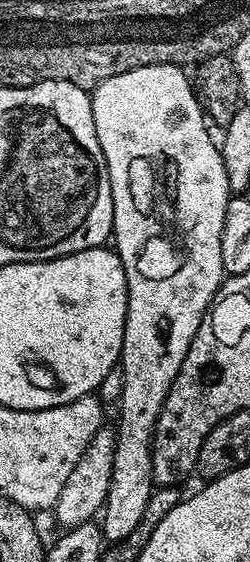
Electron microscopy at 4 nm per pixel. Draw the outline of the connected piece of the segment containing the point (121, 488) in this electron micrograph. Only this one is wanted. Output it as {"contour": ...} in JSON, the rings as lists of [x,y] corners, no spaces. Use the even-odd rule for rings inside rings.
{"contour":[[[156,65],[156,66],[144,66],[138,67],[136,70],[126,71],[125,74],[114,75],[113,78],[108,78],[102,82],[95,89],[91,90],[90,96],[92,99],[92,110],[94,111],[94,127],[98,131],[98,143],[100,144],[102,155],[106,159],[106,167],[108,168],[108,178],[110,179],[110,191],[112,192],[112,237],[114,238],[114,248],[117,255],[122,259],[122,267],[126,271],[126,283],[128,284],[128,310],[126,311],[126,323],[124,324],[124,338],[122,339],[122,351],[120,352],[120,363],[118,366],[118,372],[121,373],[124,378],[122,379],[122,391],[118,398],[118,406],[120,405],[120,427],[115,431],[116,438],[116,451],[114,453],[114,467],[112,468],[112,482],[108,488],[108,498],[104,500],[104,507],[102,510],[102,537],[105,542],[119,543],[133,533],[138,527],[138,523],[142,523],[142,519],[146,515],[146,507],[150,503],[152,494],[154,492],[154,482],[152,479],[152,436],[156,430],[156,424],[158,423],[158,415],[162,411],[162,407],[166,403],[166,395],[170,391],[170,387],[174,383],[174,379],[178,375],[178,371],[182,367],[182,361],[186,359],[186,351],[190,351],[190,343],[194,339],[194,335],[198,331],[198,327],[202,323],[205,313],[212,308],[212,300],[216,298],[216,293],[220,289],[220,285],[226,279],[224,272],[224,264],[222,263],[222,227],[226,223],[226,207],[228,206],[228,199],[230,196],[230,190],[228,188],[228,176],[226,175],[226,167],[224,166],[224,160],[220,154],[219,144],[208,134],[209,122],[206,120],[206,114],[200,104],[200,98],[194,92],[194,85],[188,82],[188,77],[183,68],[178,65]]]}

